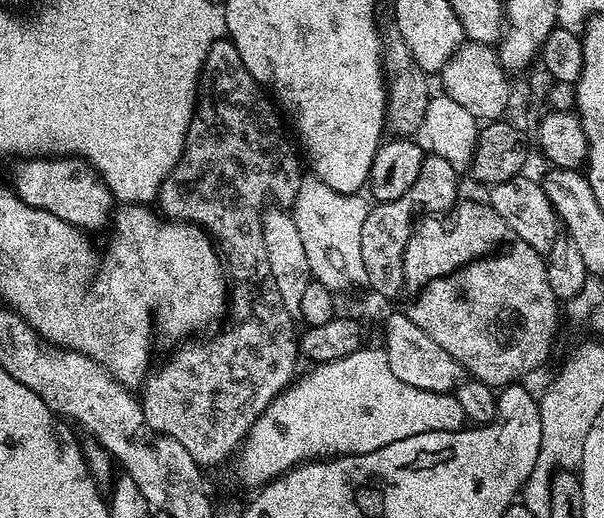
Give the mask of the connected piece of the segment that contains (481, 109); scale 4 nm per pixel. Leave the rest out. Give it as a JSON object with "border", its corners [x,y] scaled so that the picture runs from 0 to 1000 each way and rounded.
{"border":[[[773,77],[728,135],[730,149],[730,178],[755,191],[755,199],[765,201],[772,212],[781,214],[793,236],[823,234],[839,216],[848,156],[838,151],[843,149],[841,137],[825,120],[823,100],[813,89]]]}

